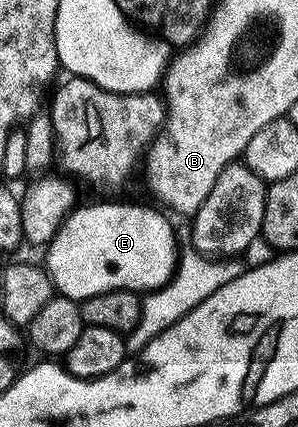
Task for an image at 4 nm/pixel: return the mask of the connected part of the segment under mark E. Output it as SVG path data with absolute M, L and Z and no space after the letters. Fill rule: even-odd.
M135 203L82 207L71 212L45 251L45 270L62 298L86 301L114 291L150 293L160 291L175 276L181 246L175 240L174 225L162 210L138 207ZM162 267L164 276L159 275Z

